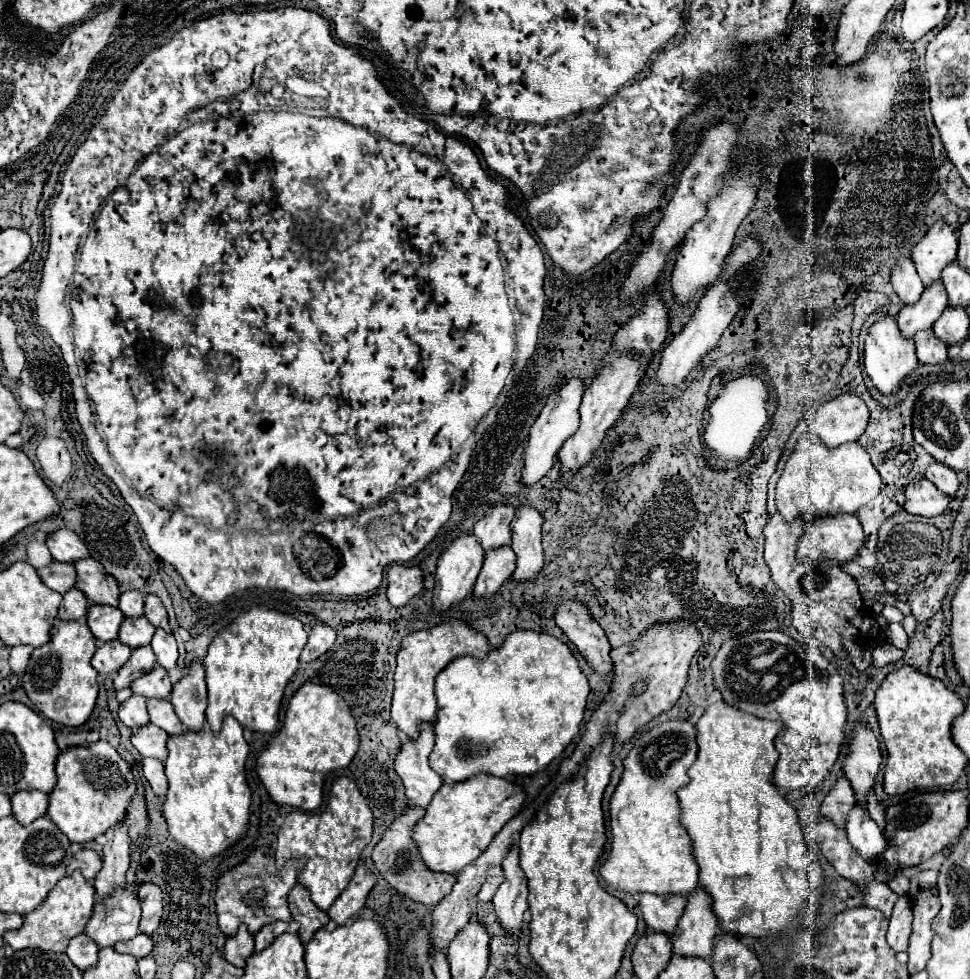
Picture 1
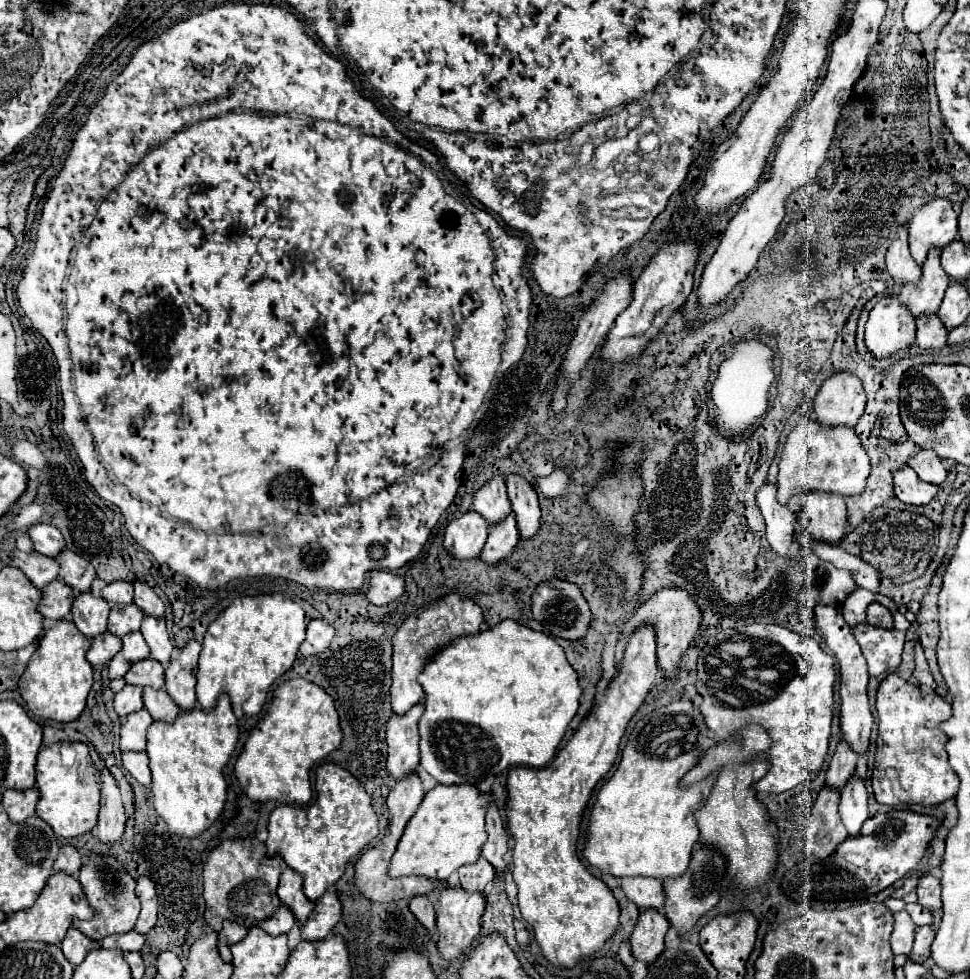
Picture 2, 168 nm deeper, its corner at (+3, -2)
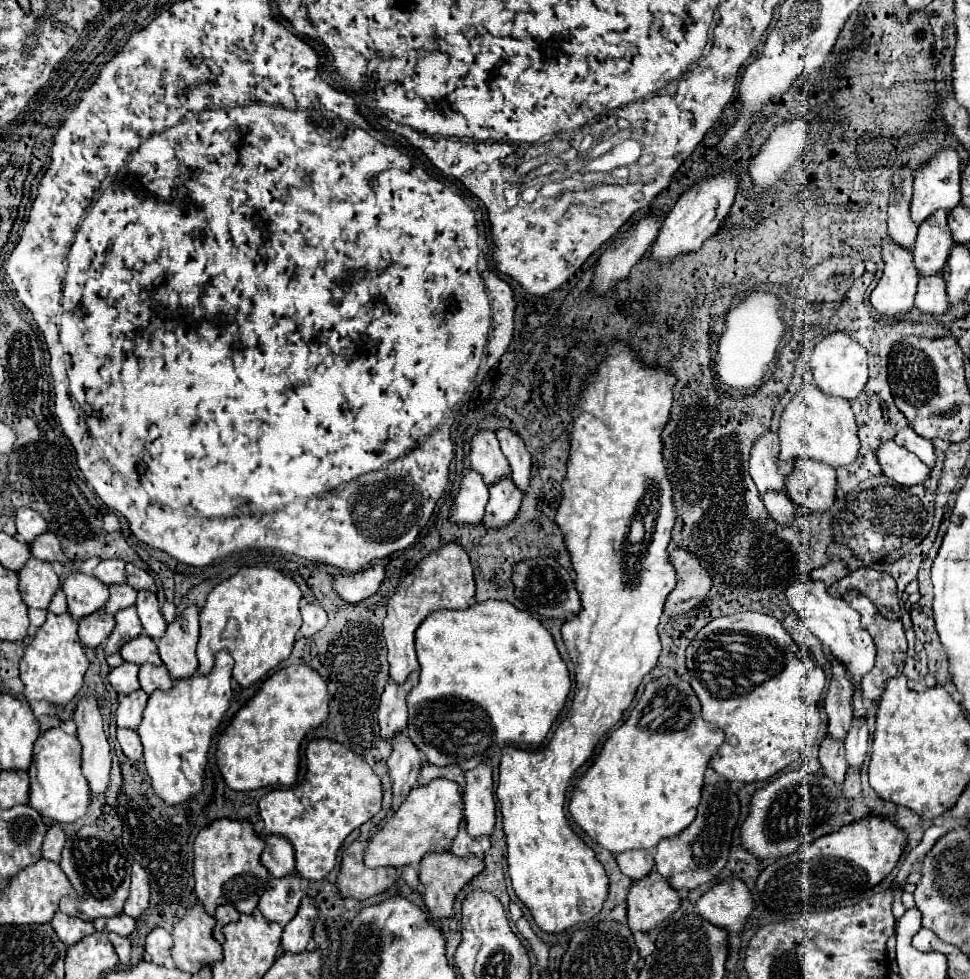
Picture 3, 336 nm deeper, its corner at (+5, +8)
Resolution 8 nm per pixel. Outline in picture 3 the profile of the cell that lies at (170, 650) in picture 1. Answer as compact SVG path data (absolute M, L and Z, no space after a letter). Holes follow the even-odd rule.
M139 591L135 607L137 607L137 613L139 613L139 619L143 623L145 633L153 641L159 641L159 637L163 637L163 633L167 631L167 623L165 623L163 615L161 615L157 595L151 593L151 591Z

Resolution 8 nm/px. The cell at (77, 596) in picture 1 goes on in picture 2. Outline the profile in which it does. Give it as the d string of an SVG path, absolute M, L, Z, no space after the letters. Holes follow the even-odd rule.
M61 579L51 581L41 589L41 601L37 605L37 611L45 619L63 619L69 613L69 607L73 603L73 591L69 585L65 585Z

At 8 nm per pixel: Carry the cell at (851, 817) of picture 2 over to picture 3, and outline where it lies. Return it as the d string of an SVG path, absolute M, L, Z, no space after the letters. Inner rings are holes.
M855 719L851 731L847 733L847 741L845 741L845 759L847 759L849 767L861 769L861 765L867 757L867 739L869 739L867 725L859 723Z

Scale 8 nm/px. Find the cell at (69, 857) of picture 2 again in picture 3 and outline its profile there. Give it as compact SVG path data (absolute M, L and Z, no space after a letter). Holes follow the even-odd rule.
M59 825L51 827L45 835L45 841L43 841L43 857L49 859L49 861L55 861L59 863L59 857L61 857L61 851L63 851L63 845L65 845L65 833Z

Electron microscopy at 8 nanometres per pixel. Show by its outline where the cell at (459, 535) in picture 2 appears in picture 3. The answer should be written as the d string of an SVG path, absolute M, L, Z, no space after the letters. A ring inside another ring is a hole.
M471 469L465 471L459 493L457 493L451 513L449 513L451 523L479 525L483 521L487 501L489 501L489 489L483 483L481 475Z

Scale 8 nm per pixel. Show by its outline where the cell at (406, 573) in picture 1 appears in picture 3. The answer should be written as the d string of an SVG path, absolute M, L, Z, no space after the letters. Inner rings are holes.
M375 563L369 567L363 567L357 573L343 573L337 575L333 581L333 589L349 603L359 603L367 597L371 597L373 593L377 593L377 589L381 587L385 579L385 567Z

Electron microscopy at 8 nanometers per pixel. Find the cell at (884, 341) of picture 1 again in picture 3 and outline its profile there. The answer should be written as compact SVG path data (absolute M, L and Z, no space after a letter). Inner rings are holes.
M889 237L883 239L883 263L885 263L885 271L877 283L877 287L871 291L869 295L869 303L871 307L887 317L897 317L903 311L911 311L913 303L915 303L915 291L917 291L917 273L913 267L913 253L909 249L901 249L899 245L895 245Z

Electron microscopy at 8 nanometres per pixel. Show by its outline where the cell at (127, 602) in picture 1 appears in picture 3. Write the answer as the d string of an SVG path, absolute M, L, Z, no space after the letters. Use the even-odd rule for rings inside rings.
M109 559L109 561L101 561L95 569L95 577L105 583L107 587L109 585L119 585L119 583L125 583L127 579L127 571L125 571L125 561L119 561L119 559Z

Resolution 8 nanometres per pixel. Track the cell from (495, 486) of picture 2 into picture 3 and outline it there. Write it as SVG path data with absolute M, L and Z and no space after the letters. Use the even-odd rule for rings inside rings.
M481 431L473 437L473 441L471 441L471 469L475 469L483 477L485 485L495 485L495 481L509 477L509 463L503 457L503 451L501 451L499 441L493 431Z

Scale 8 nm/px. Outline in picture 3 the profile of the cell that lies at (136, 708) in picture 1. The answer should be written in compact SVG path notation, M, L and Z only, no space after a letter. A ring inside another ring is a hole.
M123 663L117 669L113 669L109 673L109 683L113 685L113 689L119 695L127 695L139 689L139 681L137 681L137 671L139 665L131 665L131 663Z

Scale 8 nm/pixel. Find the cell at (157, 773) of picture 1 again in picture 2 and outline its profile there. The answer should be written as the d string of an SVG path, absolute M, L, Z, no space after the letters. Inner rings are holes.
M123 751L121 753L123 759L123 767L131 773L131 777L135 777L141 785L149 787L151 779L149 779L149 759L143 751Z

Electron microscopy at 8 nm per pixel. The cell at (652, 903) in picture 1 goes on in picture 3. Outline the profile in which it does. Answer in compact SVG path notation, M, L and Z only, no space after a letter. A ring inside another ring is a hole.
M625 851L617 855L617 865L625 877L639 881L653 871L653 853L651 851Z

